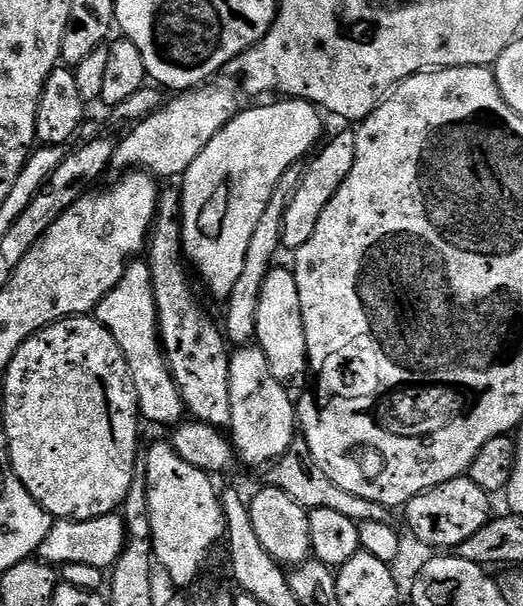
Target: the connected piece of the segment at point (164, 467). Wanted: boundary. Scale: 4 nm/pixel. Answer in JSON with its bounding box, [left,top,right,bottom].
[144,442,226,589]

